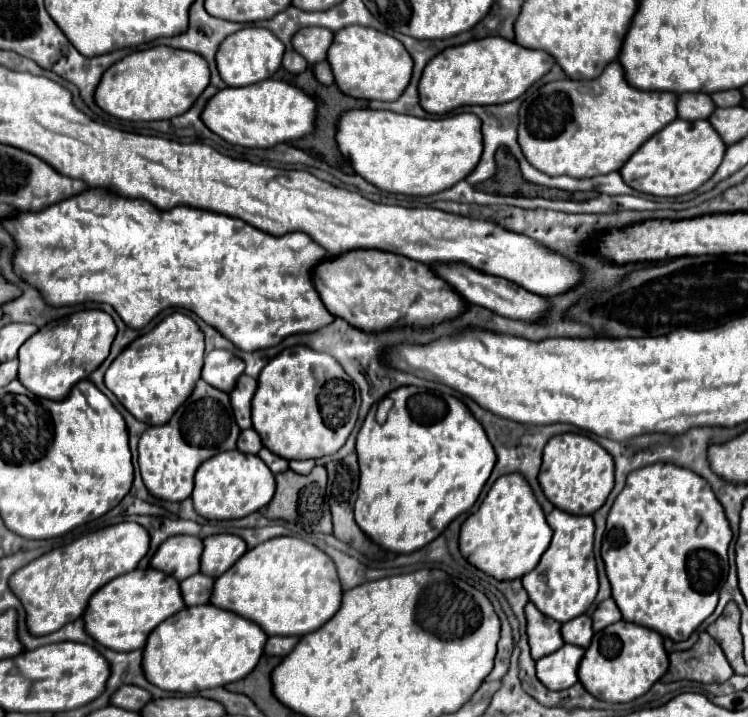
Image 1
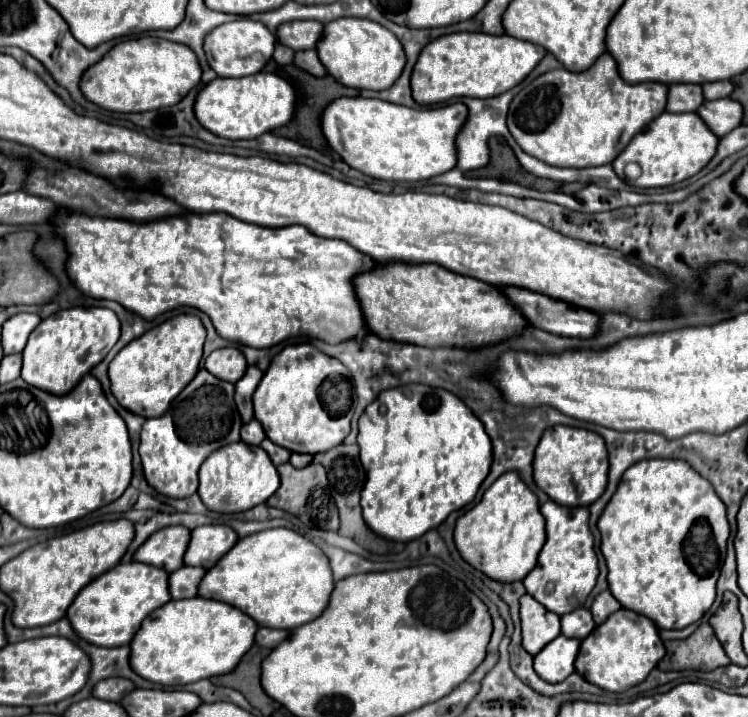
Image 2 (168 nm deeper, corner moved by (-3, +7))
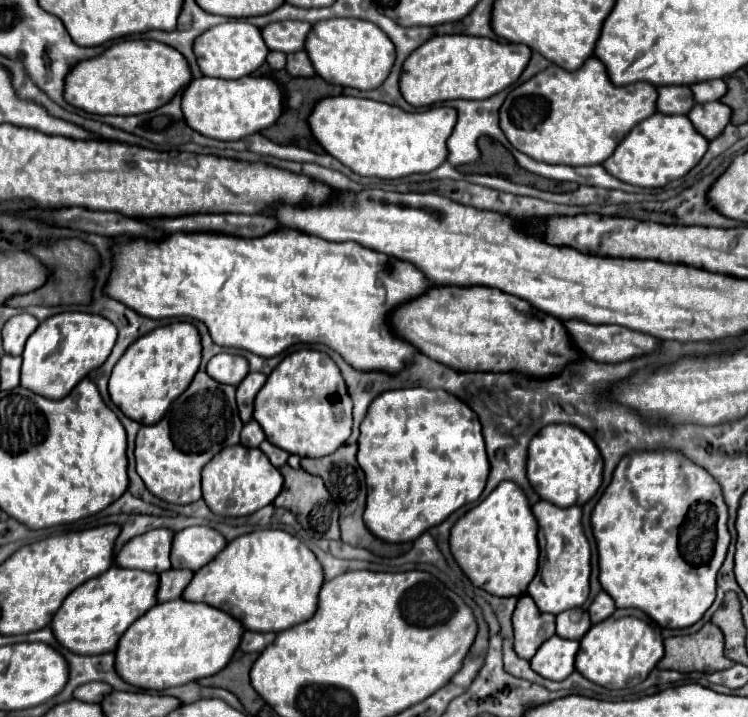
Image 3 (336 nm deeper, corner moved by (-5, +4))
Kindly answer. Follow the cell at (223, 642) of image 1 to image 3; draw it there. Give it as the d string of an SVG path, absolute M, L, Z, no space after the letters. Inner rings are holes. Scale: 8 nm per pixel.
M183 598L169 600L159 606L153 606L149 614L143 614L133 626L129 626L129 630L123 634L117 646L117 668L121 670L121 676L137 688L165 690L171 686L183 686L187 682L221 672L233 658L235 650L239 648L243 632L245 632L243 624L233 616L225 614L223 610L217 610L209 604L187 602Z

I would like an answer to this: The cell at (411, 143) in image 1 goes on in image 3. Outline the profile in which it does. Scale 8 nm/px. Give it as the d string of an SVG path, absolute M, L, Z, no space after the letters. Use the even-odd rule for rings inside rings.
M329 96L315 104L309 126L317 142L339 162L359 176L375 176L385 180L405 178L411 174L427 174L439 168L447 156L447 138L457 122L457 110L447 106L423 112L405 112L385 102Z

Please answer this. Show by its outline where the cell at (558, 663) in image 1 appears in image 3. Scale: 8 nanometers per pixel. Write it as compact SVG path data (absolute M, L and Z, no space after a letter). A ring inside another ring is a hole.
M553 636L531 658L531 666L543 678L565 680L575 670L577 650L579 650L577 640L567 640L567 638L561 638L561 636Z

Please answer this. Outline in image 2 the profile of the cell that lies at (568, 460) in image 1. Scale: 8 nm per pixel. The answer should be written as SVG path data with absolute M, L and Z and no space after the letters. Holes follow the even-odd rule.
M555 425L543 431L541 441L535 449L533 459L533 479L541 491L545 491L555 503L567 507L591 505L601 497L607 485L609 455L603 439L587 429Z

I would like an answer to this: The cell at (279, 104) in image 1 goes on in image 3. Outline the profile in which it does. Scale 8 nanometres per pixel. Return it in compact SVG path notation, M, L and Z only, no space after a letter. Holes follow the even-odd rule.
M203 76L185 88L181 108L189 126L199 134L217 140L243 140L277 122L283 112L283 94L271 78L245 76L241 80L221 80Z

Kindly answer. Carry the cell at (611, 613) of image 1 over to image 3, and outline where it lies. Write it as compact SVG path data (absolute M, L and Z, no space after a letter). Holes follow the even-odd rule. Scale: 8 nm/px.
M601 592L601 594L593 600L593 604L591 604L591 608L589 608L589 614L591 614L591 622L593 622L593 624L603 622L603 620L609 618L613 612L615 612L615 602L613 602L613 598L611 598L607 592Z

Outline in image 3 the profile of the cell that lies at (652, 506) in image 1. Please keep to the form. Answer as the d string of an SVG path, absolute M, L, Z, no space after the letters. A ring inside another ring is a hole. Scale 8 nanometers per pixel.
M671 450L631 452L617 464L609 488L605 490L605 494L593 508L591 526L593 526L593 536L595 536L597 548L599 548L599 568L601 568L599 582L601 582L603 590L617 602L619 608L641 608L663 628L687 628L687 626L693 626L697 620L701 620L701 616L709 610L709 606L715 600L715 578L725 560L729 540L731 540L729 530L727 530L727 506L723 506L719 500L723 500L723 494L721 494L721 486L717 486L713 476L679 452L671 452Z

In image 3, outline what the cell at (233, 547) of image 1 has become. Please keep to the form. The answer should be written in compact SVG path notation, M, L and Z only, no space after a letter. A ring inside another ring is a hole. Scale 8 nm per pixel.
M191 526L175 534L171 564L173 568L189 568L197 572L201 566L209 564L225 546L227 540L215 528Z

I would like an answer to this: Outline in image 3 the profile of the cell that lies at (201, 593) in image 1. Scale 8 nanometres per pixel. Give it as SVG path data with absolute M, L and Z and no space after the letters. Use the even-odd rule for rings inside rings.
M171 568L165 574L159 574L159 580L161 580L161 590L159 590L161 602L177 600L177 598L181 598L183 590L193 580L193 572L191 570L175 570L175 568Z

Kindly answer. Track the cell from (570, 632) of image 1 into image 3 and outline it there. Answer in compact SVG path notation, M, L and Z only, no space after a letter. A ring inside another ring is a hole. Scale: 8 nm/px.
M573 608L557 616L557 634L569 640L581 640L591 628L589 612L583 608Z

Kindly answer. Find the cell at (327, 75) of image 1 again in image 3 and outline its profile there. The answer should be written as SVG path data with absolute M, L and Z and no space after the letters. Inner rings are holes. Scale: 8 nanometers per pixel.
M305 50L301 52L293 52L293 54L287 54L287 66L285 70L291 74L291 76L315 76L315 70L313 70L313 64L307 56Z

